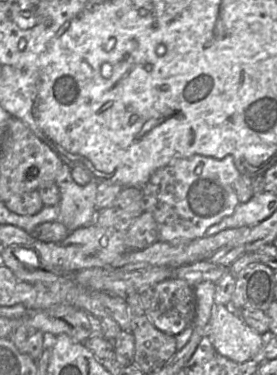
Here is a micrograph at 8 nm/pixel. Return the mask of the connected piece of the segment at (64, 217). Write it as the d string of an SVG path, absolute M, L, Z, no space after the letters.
M64 163L61 167L55 180L60 190L58 221L70 231L97 225L96 199L101 181L93 177L88 184L80 185L74 180L68 164Z

